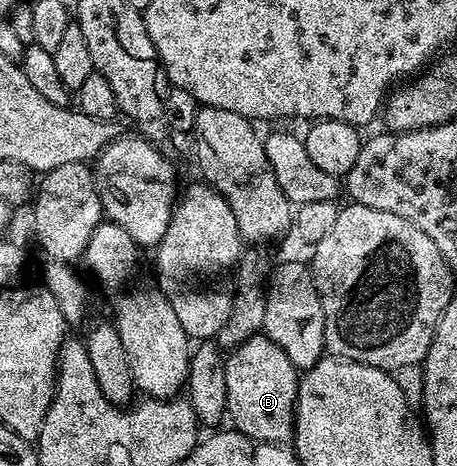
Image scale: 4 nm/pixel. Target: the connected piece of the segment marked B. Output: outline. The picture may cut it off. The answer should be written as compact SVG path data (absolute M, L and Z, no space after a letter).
M260 333L234 348L225 359L227 419L236 431L257 443L287 445L295 437L295 402L299 396L300 372L285 357L285 351Z

